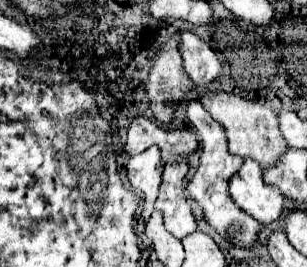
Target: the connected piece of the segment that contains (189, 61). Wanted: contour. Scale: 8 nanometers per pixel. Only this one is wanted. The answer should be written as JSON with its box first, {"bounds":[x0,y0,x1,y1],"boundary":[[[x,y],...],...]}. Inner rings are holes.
{"bounds":[179,29,221,85],"boundary":[[[189,29],[179,31],[179,51],[183,53],[185,73],[193,83],[205,85],[219,77],[221,61],[217,59],[217,53],[193,31]]]}

